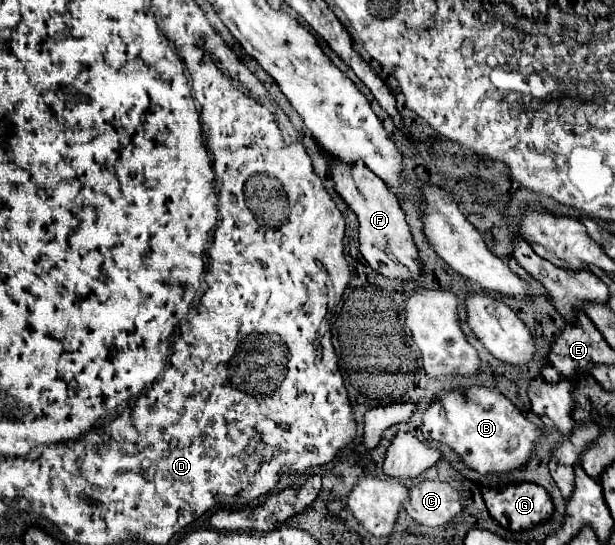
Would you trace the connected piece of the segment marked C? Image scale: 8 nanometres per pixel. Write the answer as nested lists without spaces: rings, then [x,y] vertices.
[[[419,481],[415,487],[411,487],[411,499],[405,503],[405,511],[409,517],[413,517],[423,527],[445,527],[453,519],[457,519],[463,513],[463,507],[459,503],[459,493],[443,481]]]

